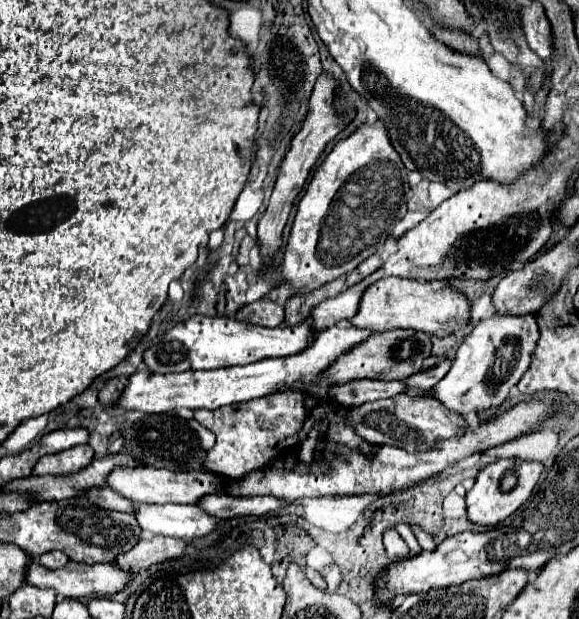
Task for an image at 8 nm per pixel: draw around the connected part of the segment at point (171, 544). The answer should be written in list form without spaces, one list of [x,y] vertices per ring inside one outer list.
[[[154,535],[152,539],[140,539],[140,543],[136,543],[136,547],[132,547],[130,553],[124,553],[120,555],[120,559],[114,559],[112,565],[128,573],[140,571],[154,563],[162,563],[166,559],[176,559],[184,555],[184,547],[186,543],[182,539]]]

